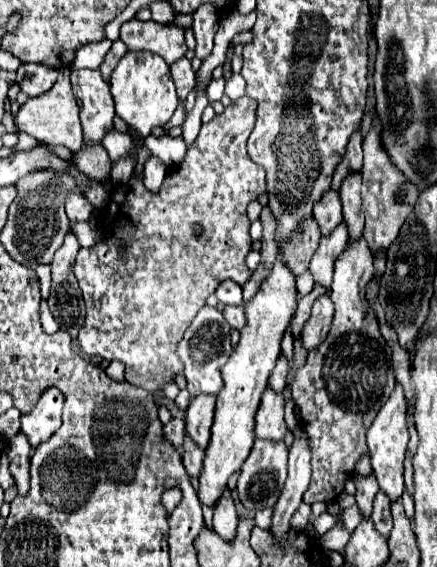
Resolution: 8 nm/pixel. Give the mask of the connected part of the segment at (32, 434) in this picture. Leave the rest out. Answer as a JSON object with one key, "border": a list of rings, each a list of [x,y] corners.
{"border":[[[48,388],[44,390],[44,396],[40,396],[34,410],[22,416],[20,430],[26,434],[32,448],[36,448],[36,444],[46,442],[60,428],[62,404],[64,404],[62,392],[58,388]]]}

